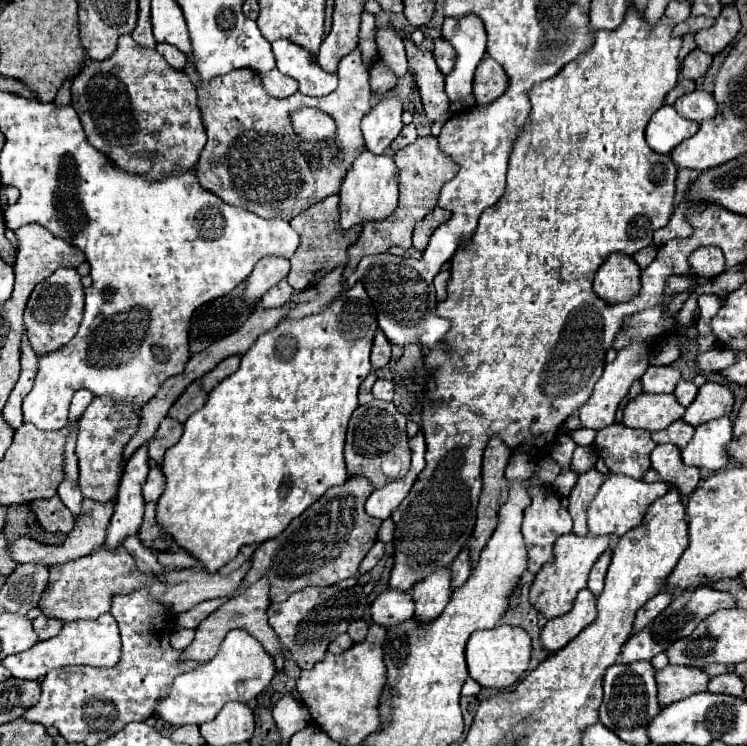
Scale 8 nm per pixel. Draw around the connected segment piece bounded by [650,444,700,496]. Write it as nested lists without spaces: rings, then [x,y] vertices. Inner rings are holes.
[[[658,444],[650,456],[652,468],[660,474],[660,480],[678,488],[680,494],[688,496],[700,482],[700,470],[686,466],[680,458],[680,448],[674,444]]]

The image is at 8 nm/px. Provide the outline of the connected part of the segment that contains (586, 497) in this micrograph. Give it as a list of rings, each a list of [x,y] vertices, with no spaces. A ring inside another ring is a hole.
[[[590,468],[578,476],[578,482],[576,482],[572,494],[568,496],[568,512],[574,520],[574,528],[572,528],[574,534],[588,534],[586,506],[590,504],[590,500],[594,498],[594,494],[598,492],[602,482],[604,482],[604,474],[596,468]]]

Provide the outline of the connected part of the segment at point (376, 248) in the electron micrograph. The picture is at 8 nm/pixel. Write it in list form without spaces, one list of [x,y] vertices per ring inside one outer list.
[[[434,136],[418,138],[410,146],[398,150],[394,154],[394,162],[396,162],[398,174],[400,174],[400,202],[398,202],[398,208],[388,218],[384,218],[382,222],[366,222],[364,224],[364,230],[362,230],[360,238],[348,248],[350,260],[344,268],[344,278],[348,278],[356,270],[358,262],[368,254],[386,252],[390,246],[410,248],[412,246],[414,224],[420,222],[424,216],[428,216],[436,208],[442,184],[452,180],[454,174],[458,172],[458,164],[448,154],[442,154],[442,150],[438,146],[438,138],[434,138]]]

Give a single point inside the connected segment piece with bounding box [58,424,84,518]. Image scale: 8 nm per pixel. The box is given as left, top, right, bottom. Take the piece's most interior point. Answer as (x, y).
(69, 492)

